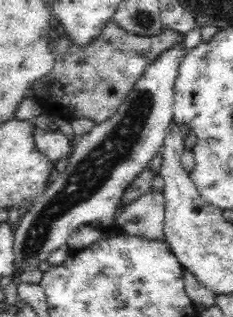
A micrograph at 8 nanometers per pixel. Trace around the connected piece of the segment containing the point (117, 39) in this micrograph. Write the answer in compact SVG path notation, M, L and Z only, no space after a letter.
M110 20L102 33L86 47L76 46L68 36L53 37L52 41L54 67L32 83L30 89L34 91L34 97L47 114L54 114L52 109L56 109L58 113L70 113L72 119L91 119L96 125L110 119L118 111L146 67L154 63L163 51L184 41L184 34L163 28L158 35L144 37L128 33Z

